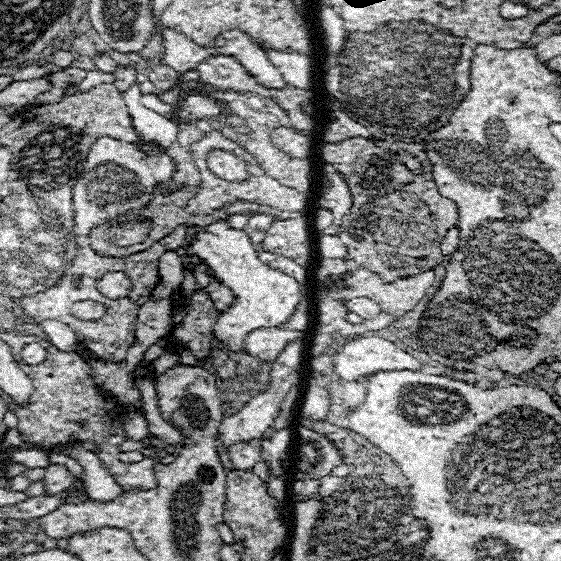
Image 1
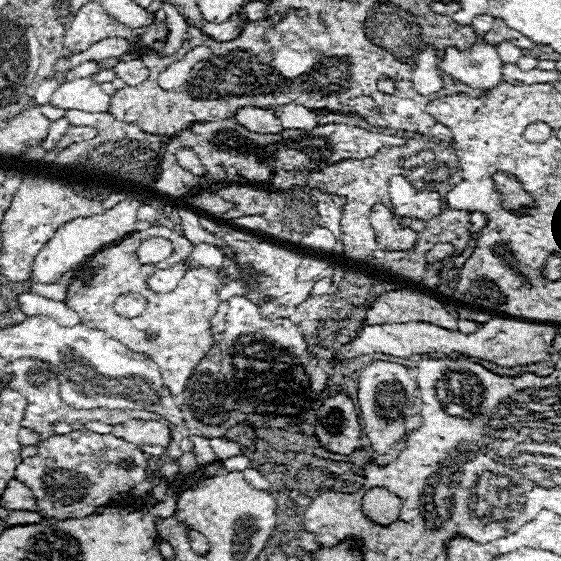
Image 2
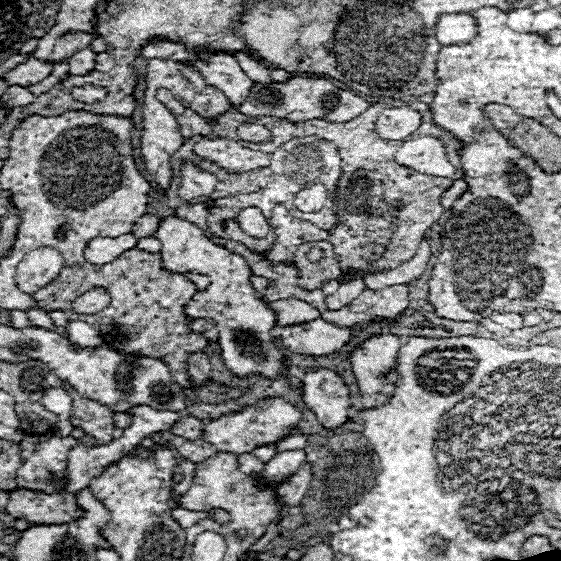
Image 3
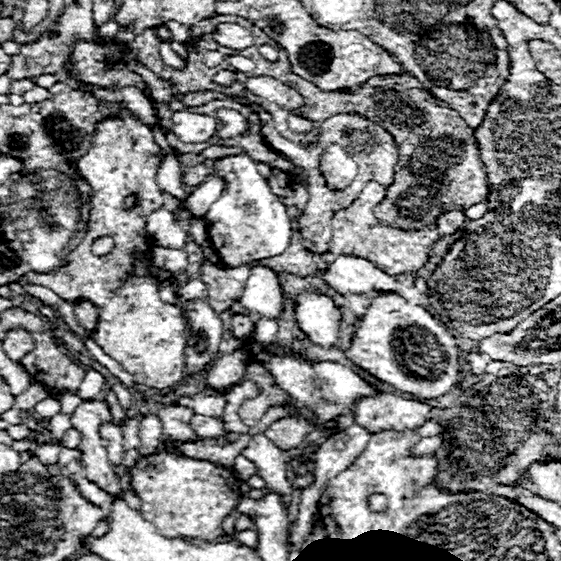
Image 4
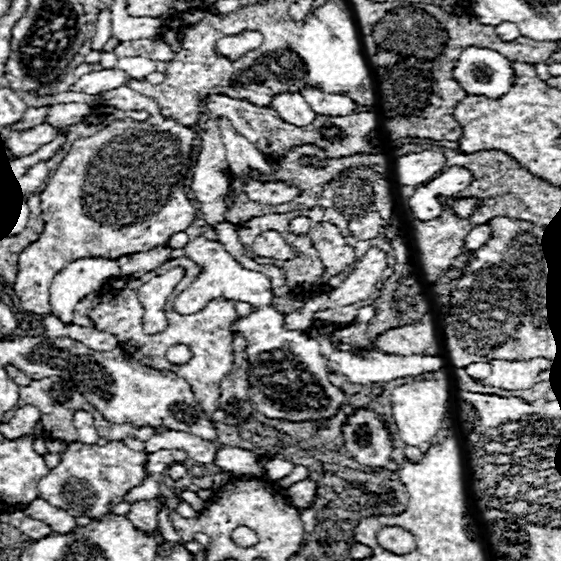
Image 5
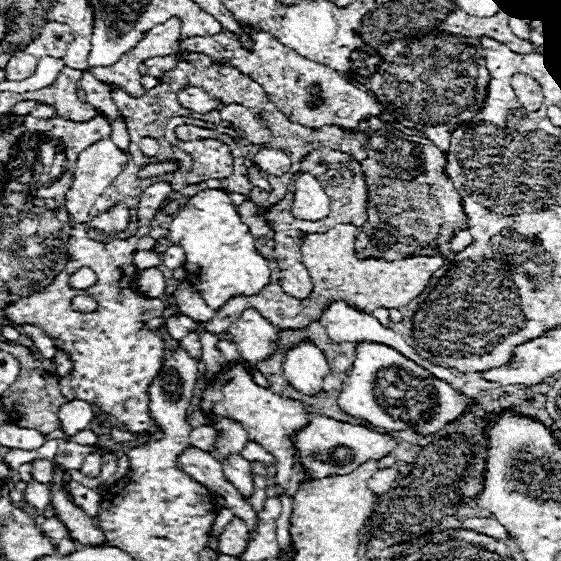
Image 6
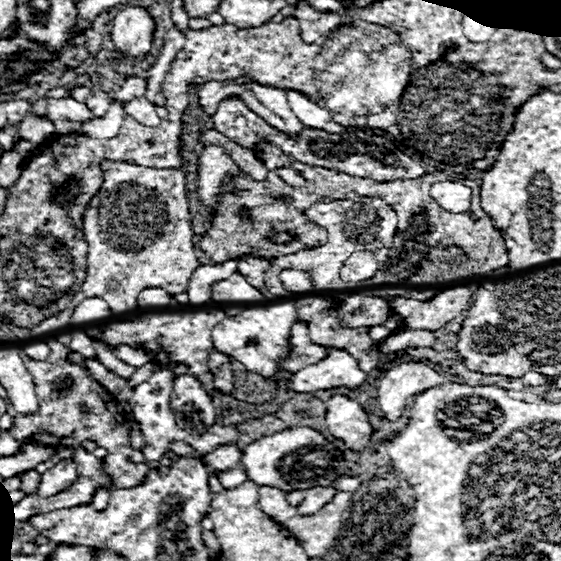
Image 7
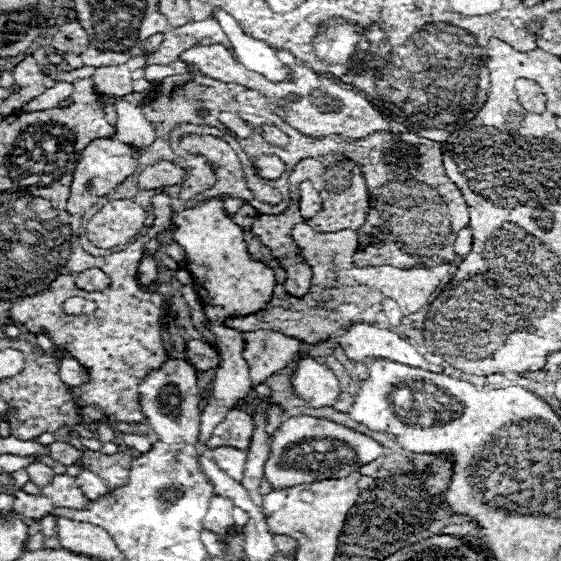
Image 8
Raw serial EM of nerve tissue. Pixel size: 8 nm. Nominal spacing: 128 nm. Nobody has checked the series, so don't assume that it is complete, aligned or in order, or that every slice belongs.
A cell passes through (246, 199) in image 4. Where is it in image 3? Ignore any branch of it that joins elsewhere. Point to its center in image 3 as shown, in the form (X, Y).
(243, 321)

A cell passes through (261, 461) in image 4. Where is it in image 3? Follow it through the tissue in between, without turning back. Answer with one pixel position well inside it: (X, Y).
(192, 428)

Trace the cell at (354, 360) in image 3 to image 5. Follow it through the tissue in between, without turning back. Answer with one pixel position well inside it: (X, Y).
(419, 405)

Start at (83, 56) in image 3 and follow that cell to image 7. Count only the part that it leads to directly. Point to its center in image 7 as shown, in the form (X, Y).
(140, 109)

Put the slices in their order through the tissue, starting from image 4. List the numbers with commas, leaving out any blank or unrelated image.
4, 6, 8, 1, 7, 3, 5, 2

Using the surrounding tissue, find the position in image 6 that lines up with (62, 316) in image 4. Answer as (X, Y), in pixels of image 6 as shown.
(37, 348)

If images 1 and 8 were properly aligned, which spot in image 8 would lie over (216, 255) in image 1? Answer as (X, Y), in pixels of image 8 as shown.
(198, 255)

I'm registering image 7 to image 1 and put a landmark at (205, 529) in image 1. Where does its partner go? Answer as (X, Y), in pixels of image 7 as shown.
(195, 535)

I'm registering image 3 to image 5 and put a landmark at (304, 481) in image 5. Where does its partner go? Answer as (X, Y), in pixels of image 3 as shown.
(275, 457)

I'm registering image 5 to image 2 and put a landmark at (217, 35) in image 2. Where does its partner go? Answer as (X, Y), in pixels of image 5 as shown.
(268, 27)

